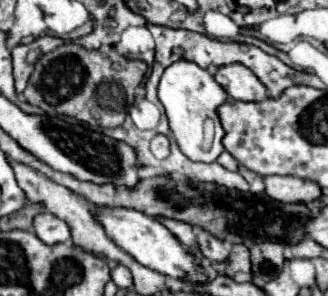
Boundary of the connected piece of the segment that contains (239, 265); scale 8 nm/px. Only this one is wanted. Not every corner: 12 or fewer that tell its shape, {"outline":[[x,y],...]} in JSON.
{"outline":[[234,245],[228,257],[228,275],[250,273],[250,251]]}

